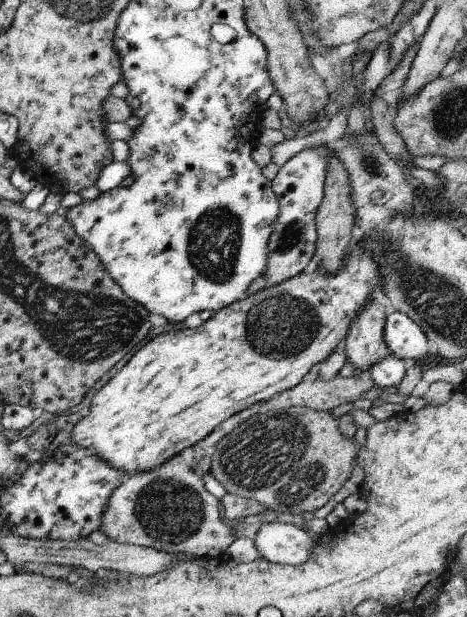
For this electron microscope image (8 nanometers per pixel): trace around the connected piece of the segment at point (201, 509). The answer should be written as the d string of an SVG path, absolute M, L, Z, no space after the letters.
M173 454L169 460L165 460L161 466L153 470L128 474L127 480L119 484L107 498L105 510L99 520L99 530L109 538L109 541L117 543L153 548L157 552L217 559L225 557L227 546L235 540L233 528L222 522L222 517L219 499L205 490L200 477L195 474L193 468L182 462L179 454Z

